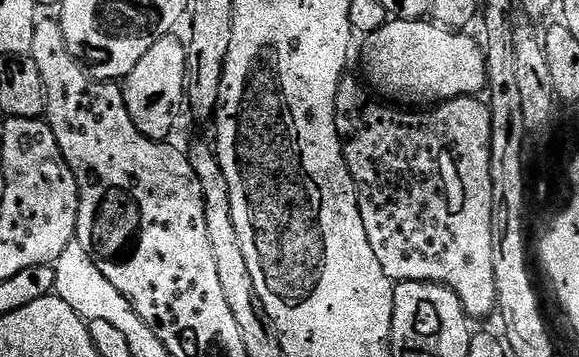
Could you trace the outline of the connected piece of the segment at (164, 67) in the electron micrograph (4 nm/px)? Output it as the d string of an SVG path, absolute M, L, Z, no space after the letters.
M175 35L162 37L146 54L142 54L142 62L134 66L134 70L123 81L126 110L134 122L134 126L144 136L161 142L169 139L172 123L176 120L176 107L182 104L186 96L186 48L175 40Z

